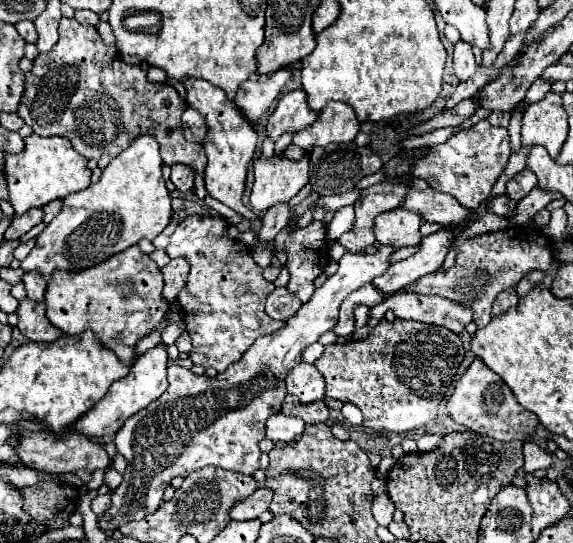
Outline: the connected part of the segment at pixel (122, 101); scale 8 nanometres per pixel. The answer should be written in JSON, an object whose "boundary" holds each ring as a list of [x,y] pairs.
{"boundary":[[[61,19],[57,45],[49,53],[39,53],[33,59],[31,71],[25,73],[25,91],[23,91],[23,99],[21,99],[17,115],[41,137],[59,135],[59,137],[69,139],[73,149],[79,155],[83,155],[85,159],[99,159],[101,155],[117,157],[137,137],[153,135],[157,139],[157,143],[159,143],[159,147],[161,147],[163,163],[167,163],[169,167],[179,165],[179,163],[191,167],[195,171],[195,193],[199,195],[199,199],[205,205],[209,205],[211,209],[215,209],[219,215],[223,215],[229,225],[235,225],[243,217],[239,213],[231,211],[227,205],[221,205],[219,201],[209,197],[209,193],[205,189],[203,171],[205,171],[207,157],[203,155],[203,147],[197,145],[197,143],[189,143],[183,137],[181,115],[187,109],[187,103],[179,97],[177,89],[173,89],[171,85],[147,83],[147,79],[145,79],[147,69],[149,69],[149,65],[145,61],[141,61],[139,65],[125,63],[119,57],[117,49],[107,45],[101,39],[101,35],[99,35],[99,31],[95,27],[81,25],[81,23],[77,23],[77,19]]]}

